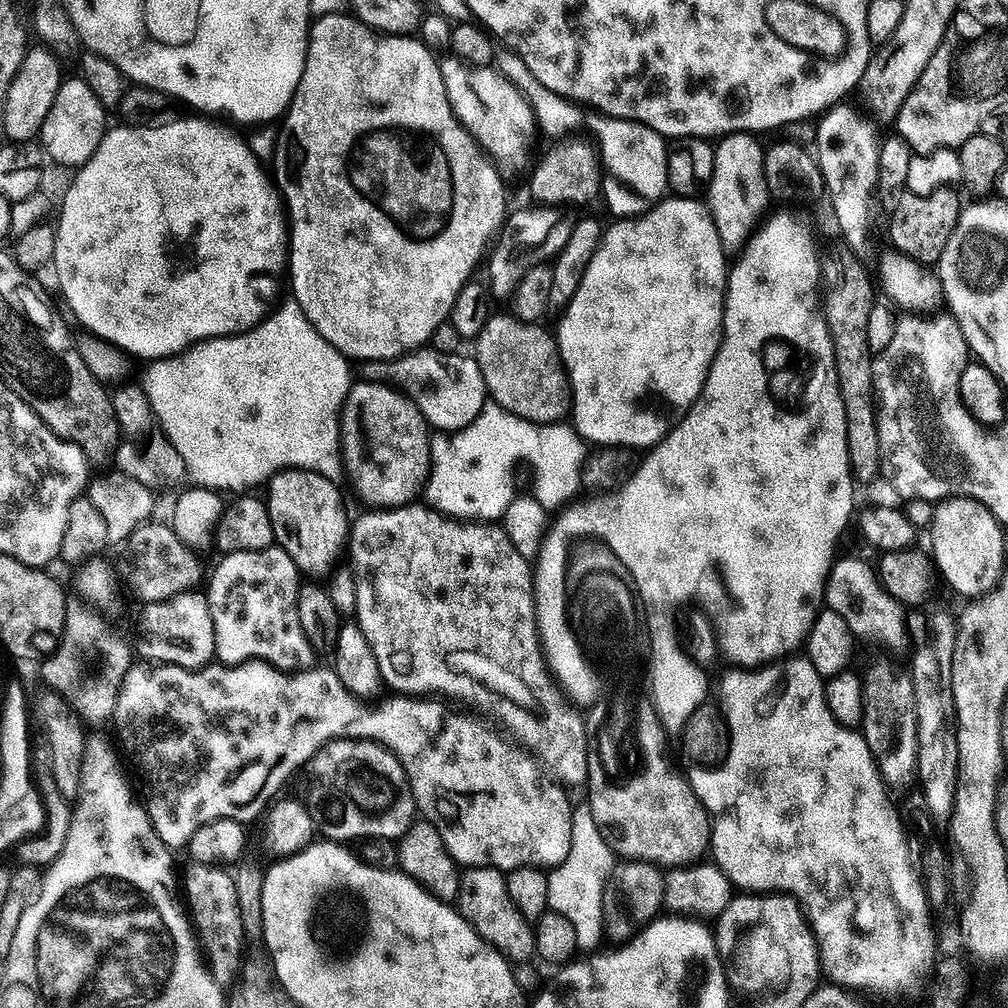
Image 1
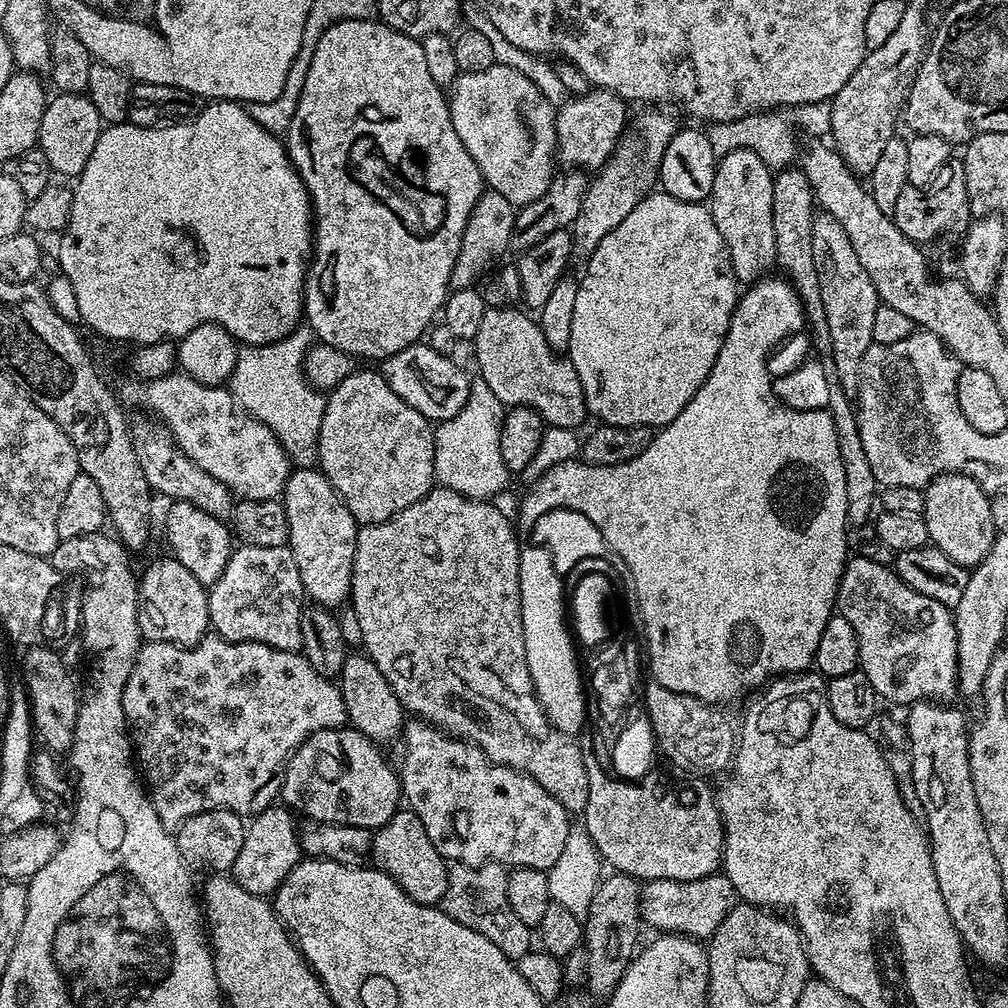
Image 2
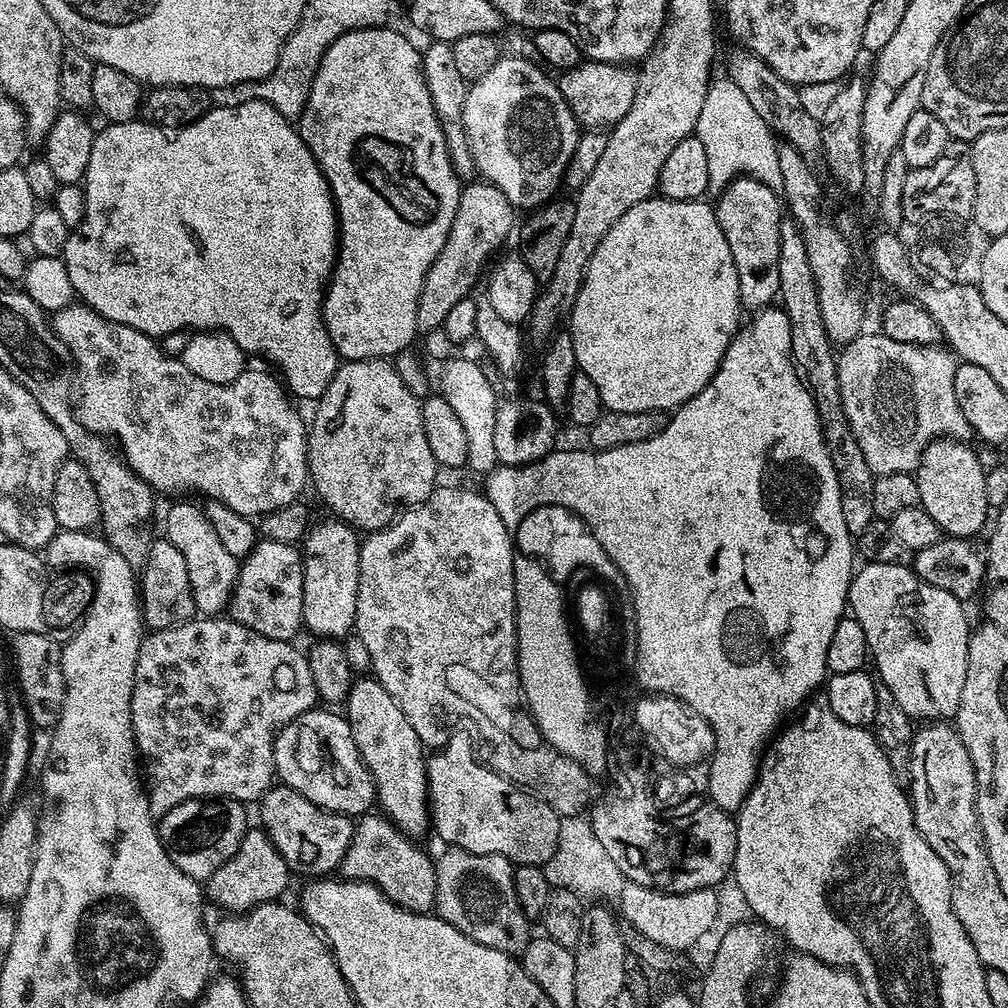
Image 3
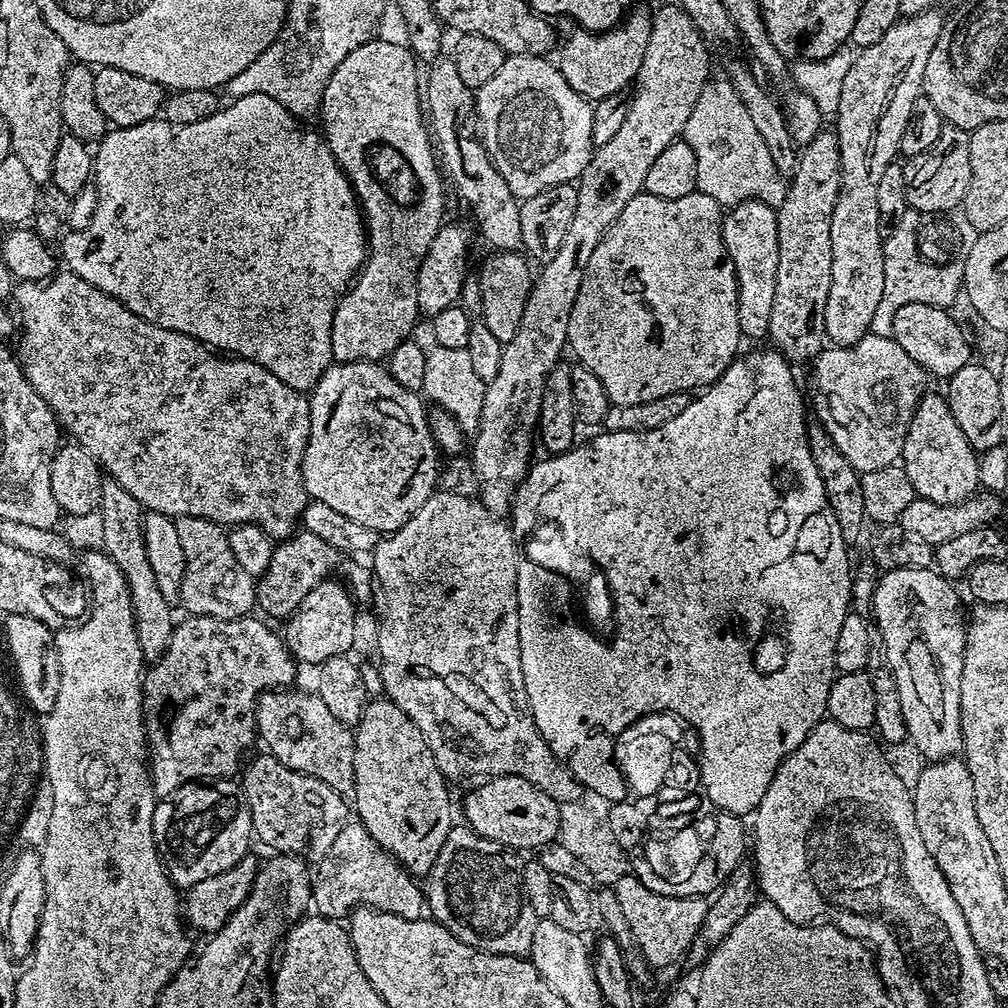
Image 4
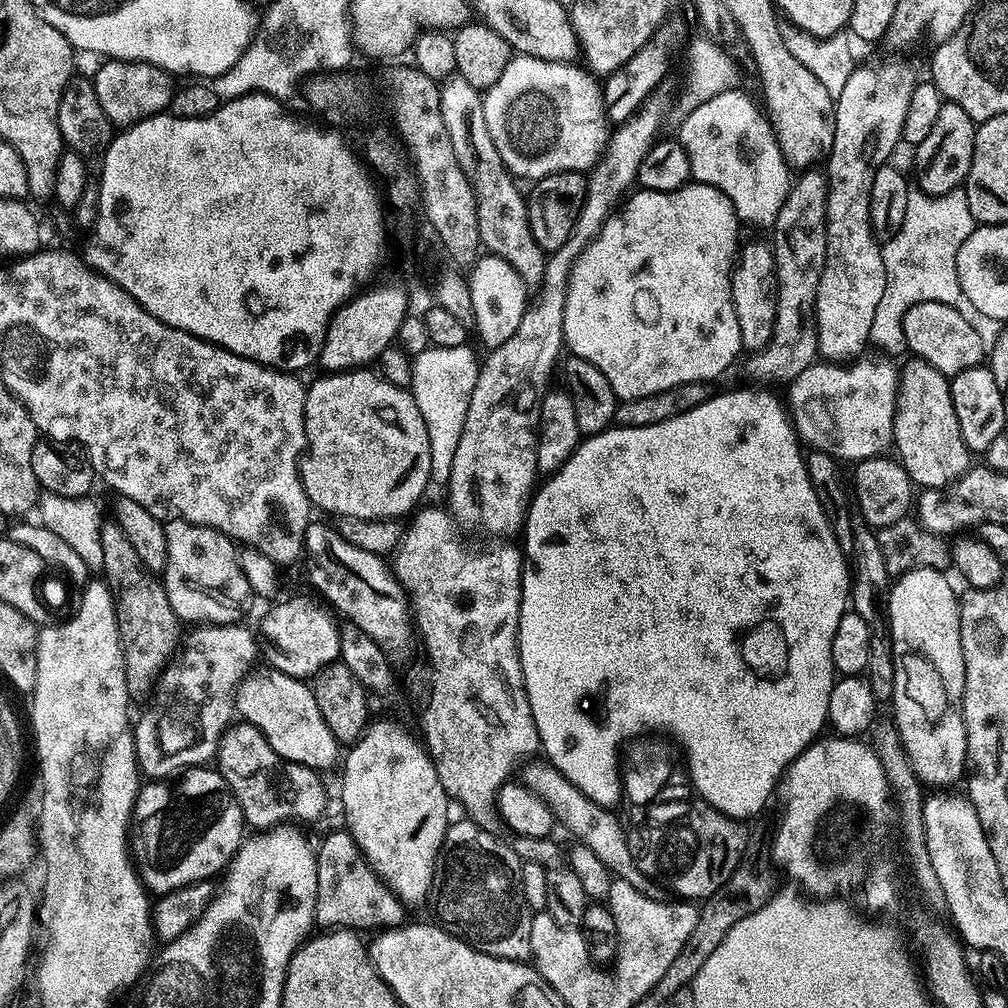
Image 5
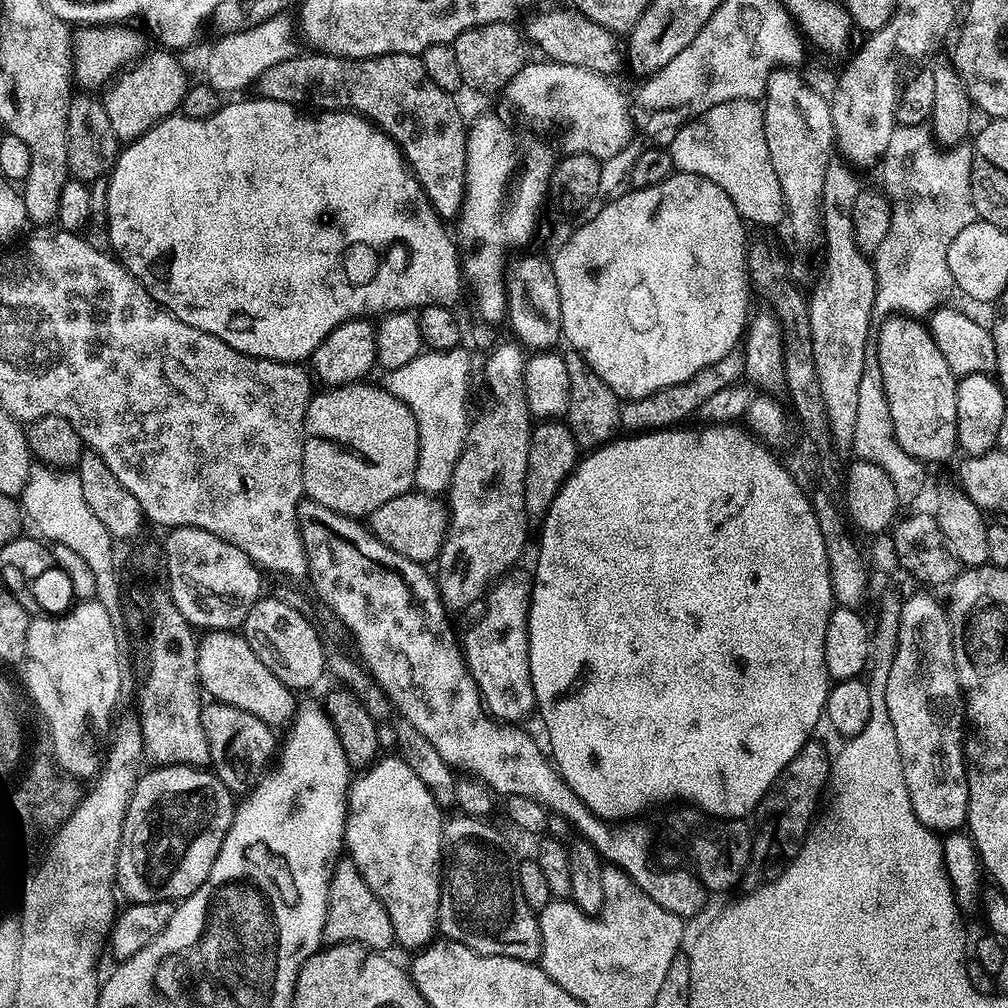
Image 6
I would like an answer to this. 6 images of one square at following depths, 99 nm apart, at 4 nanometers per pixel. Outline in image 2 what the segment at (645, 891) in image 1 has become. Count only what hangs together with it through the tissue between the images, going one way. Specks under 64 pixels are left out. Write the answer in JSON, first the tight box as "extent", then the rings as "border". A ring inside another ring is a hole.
{"extent":[582,874,642,998],"border":[[[608,874],[601,879],[594,894],[594,902],[590,902],[590,910],[583,917],[584,939],[582,941],[582,953],[584,952],[584,972],[588,975],[588,988],[596,996],[607,998],[615,992],[620,985],[620,980],[626,974],[629,964],[633,963],[636,952],[636,939],[642,929],[642,917],[640,914],[640,889],[641,881],[634,876],[623,874]]]}

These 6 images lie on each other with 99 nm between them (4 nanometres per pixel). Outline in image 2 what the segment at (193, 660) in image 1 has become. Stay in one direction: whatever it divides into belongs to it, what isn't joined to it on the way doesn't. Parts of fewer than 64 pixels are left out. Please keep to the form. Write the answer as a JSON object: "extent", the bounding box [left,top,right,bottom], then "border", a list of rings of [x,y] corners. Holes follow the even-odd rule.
{"extent":[138,556,210,647],"border":[[[173,556],[154,561],[138,580],[138,626],[146,641],[168,641],[192,647],[203,640],[210,628],[207,587]]]}

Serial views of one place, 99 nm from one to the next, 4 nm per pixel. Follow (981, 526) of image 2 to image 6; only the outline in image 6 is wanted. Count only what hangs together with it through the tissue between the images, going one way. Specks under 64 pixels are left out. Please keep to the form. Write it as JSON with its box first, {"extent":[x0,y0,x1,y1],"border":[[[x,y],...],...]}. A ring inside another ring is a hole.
{"extent":[876,318,958,466],"border":[[[888,318],[881,324],[884,325],[876,345],[882,366],[882,386],[886,390],[886,402],[890,402],[890,418],[894,422],[898,446],[925,466],[940,464],[958,452],[958,377],[950,370],[946,358],[942,358],[942,350],[938,350],[934,338],[919,319]]]}

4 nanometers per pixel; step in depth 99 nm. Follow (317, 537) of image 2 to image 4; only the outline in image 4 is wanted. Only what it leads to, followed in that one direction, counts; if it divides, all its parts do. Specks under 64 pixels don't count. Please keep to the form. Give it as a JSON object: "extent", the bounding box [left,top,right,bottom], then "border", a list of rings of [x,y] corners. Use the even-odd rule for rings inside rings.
{"extent":[282,578,356,666],"border":[[[329,578],[305,591],[302,602],[283,621],[282,639],[292,659],[301,665],[319,666],[335,656],[351,653],[356,640],[356,608],[353,597],[343,583]]]}

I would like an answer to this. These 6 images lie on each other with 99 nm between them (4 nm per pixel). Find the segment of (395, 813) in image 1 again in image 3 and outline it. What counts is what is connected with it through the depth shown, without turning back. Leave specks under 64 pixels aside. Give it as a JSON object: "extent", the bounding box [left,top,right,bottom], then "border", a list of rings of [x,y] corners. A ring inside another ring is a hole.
{"extent":[272,706,377,818],"border":[[[317,706],[311,712],[304,712],[298,718],[294,718],[277,731],[272,742],[276,776],[281,785],[293,788],[314,805],[326,811],[336,812],[338,815],[359,818],[371,809],[368,808],[371,804],[373,807],[377,803],[376,783],[372,780],[370,770],[364,765],[364,759],[360,757],[360,751],[354,742],[354,734],[350,730],[347,719],[336,712],[339,711],[325,710]]]}

